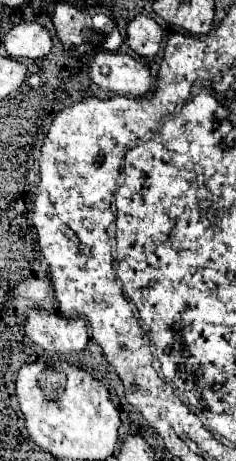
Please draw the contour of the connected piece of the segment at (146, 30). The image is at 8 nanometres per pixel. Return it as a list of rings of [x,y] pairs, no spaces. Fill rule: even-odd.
[[[135,16],[127,24],[127,44],[139,56],[155,56],[163,38],[161,26],[147,16]]]

